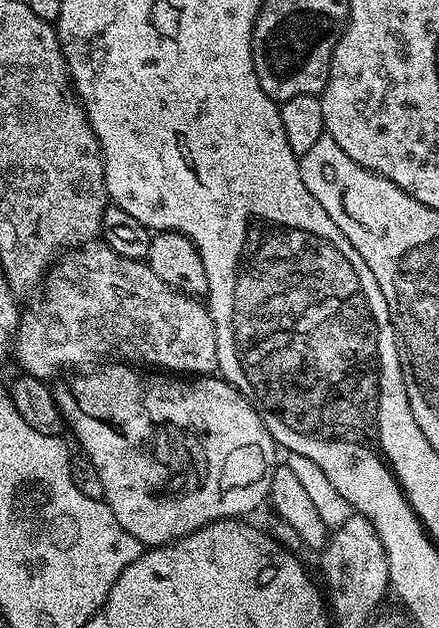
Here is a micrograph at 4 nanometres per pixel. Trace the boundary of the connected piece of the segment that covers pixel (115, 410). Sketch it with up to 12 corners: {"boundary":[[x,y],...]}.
{"boundary":[[107,362],[54,389],[144,546],[270,497],[222,378]]}

